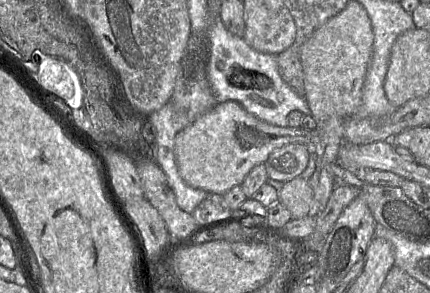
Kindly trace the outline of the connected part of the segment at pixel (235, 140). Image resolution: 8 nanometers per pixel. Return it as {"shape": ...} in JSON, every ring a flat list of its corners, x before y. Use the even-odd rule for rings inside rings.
{"shape":[[236,101,216,104,208,112,201,115,193,123,182,129,175,138,175,157,180,176,187,185,211,194,224,195,234,186,241,185,253,167,264,164,269,155,276,149,290,144,301,143,312,146,317,140,317,129,304,130,300,127,279,127,269,124,247,112]]}

